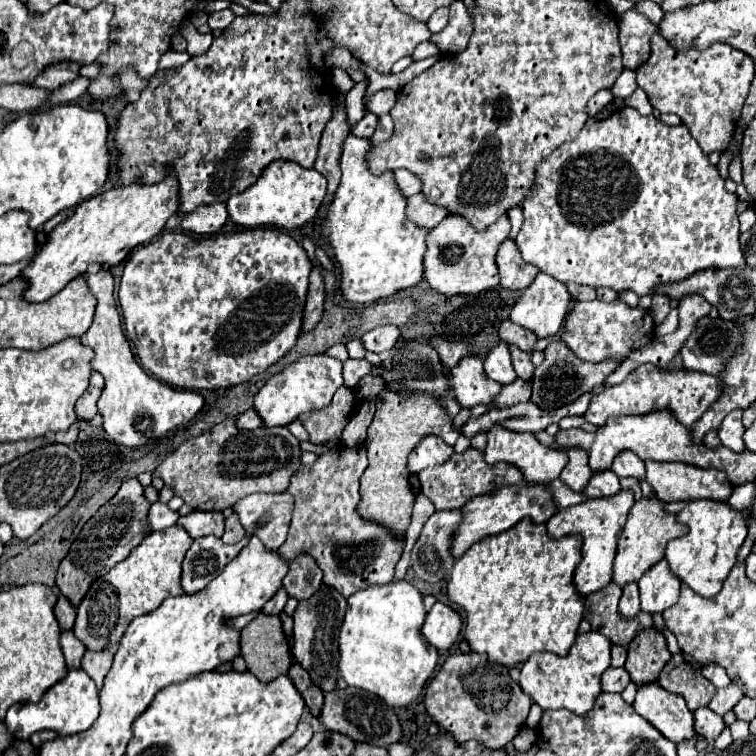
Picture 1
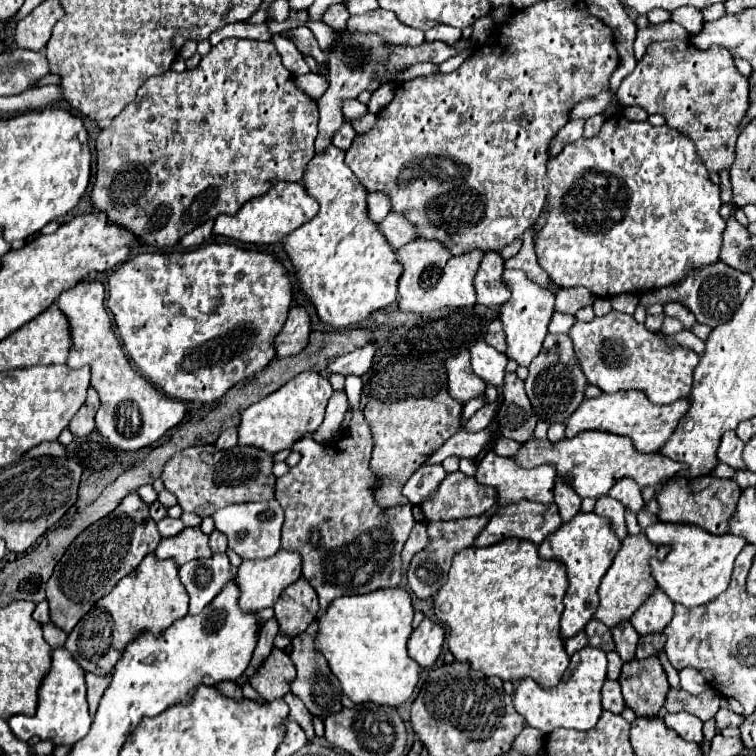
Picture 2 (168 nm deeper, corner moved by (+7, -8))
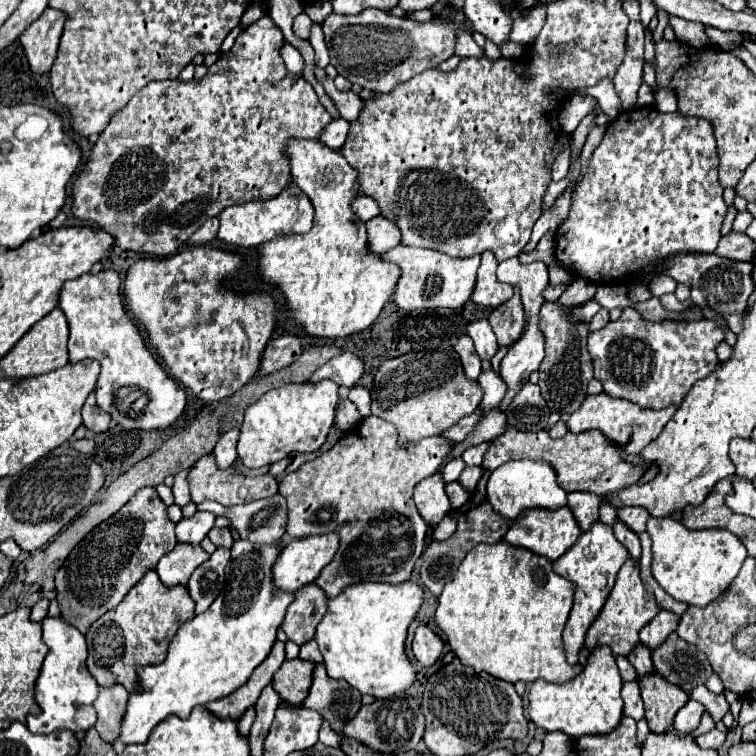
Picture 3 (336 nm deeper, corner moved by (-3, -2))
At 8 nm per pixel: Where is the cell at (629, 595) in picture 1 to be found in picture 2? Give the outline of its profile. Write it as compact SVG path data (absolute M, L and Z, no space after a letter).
M623 621L621 625L615 625L611 627L611 635L613 635L613 641L615 641L615 651L621 655L623 661L629 661L633 659L635 655L635 647L637 647L637 641L639 641L639 635L637 631L633 629L633 625L627 621Z

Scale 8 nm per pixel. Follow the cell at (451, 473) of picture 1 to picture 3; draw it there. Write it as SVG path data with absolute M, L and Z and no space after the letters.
M457 481L445 485L445 493L447 493L453 509L459 509L459 507L463 507L463 505L469 501L469 493L467 493Z

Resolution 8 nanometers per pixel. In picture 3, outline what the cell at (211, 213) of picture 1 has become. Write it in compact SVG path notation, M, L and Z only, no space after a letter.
M215 217L215 219L207 219L207 221L187 239L187 243L189 243L189 245L205 245L205 243L209 243L209 241L215 239L217 229L219 229L219 219L217 219L217 217Z

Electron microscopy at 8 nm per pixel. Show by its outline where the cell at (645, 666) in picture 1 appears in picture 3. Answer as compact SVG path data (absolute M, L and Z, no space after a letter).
M657 675L645 677L639 681L641 697L645 701L645 719L653 733L665 733L673 727L677 711L687 703L689 695L683 693L677 685L667 685Z

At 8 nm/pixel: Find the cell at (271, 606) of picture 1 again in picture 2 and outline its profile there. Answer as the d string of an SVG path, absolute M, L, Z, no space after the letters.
M271 617L269 621L263 623L261 633L259 633L259 641L257 641L257 647L255 647L255 653L253 653L253 663L249 665L245 675L239 679L239 683L245 683L251 677L251 673L259 667L259 663L269 655L269 651L273 647L273 639L275 639L277 633L279 633L279 623L277 623L275 617Z

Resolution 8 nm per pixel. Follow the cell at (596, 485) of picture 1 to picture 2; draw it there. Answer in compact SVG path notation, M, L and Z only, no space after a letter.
M603 495L597 499L595 503L595 513L597 515L603 515L607 519L613 521L613 527L619 535L619 539L623 539L627 535L627 529L625 529L625 519L623 519L623 513L625 513L625 507L623 503L619 503L617 499L609 497L609 495Z

